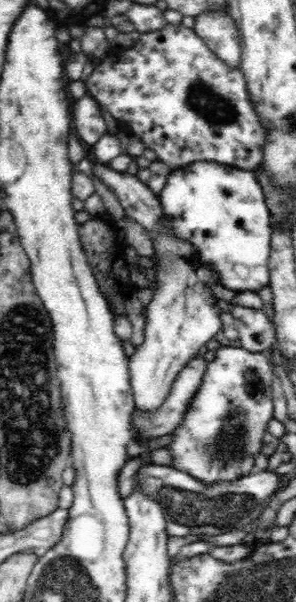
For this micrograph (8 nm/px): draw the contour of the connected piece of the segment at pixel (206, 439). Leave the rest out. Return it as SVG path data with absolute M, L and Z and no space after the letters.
M223 346L216 350L216 358L207 365L202 386L196 392L186 419L179 429L170 432L171 454L174 461L166 466L192 475L202 485L211 487L226 481L235 481L250 476L255 467L255 458L262 453L262 443L268 422L274 418L270 384L272 382L271 363L266 354L246 350L242 346Z

